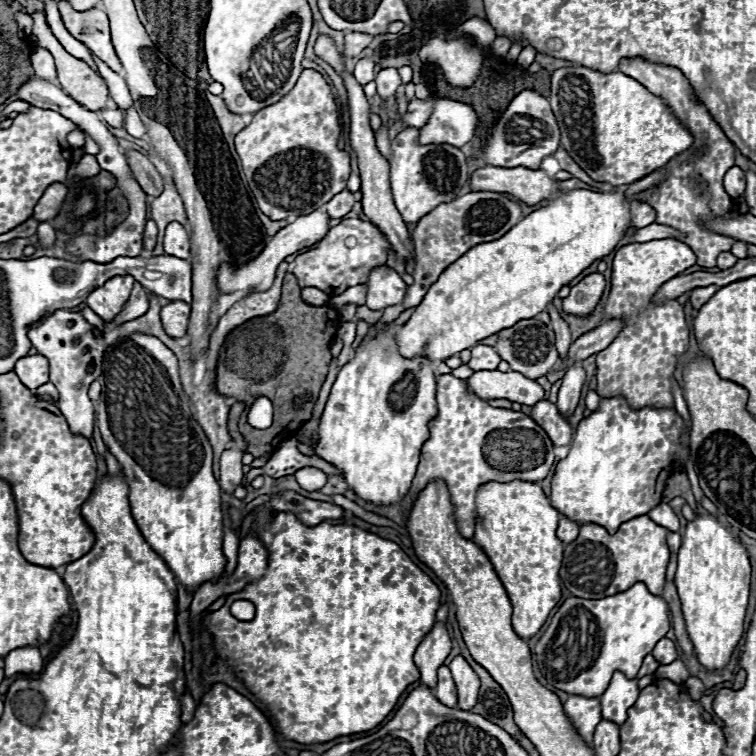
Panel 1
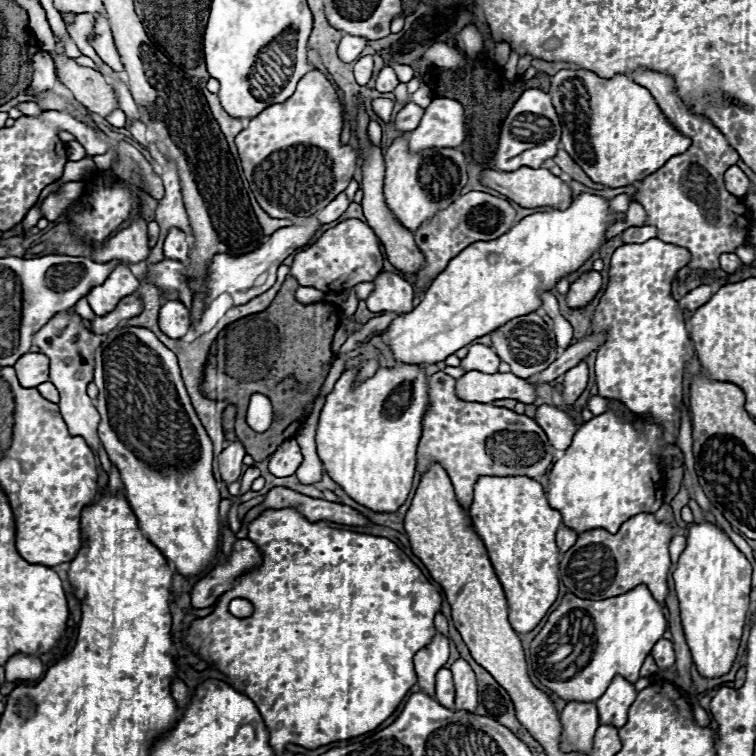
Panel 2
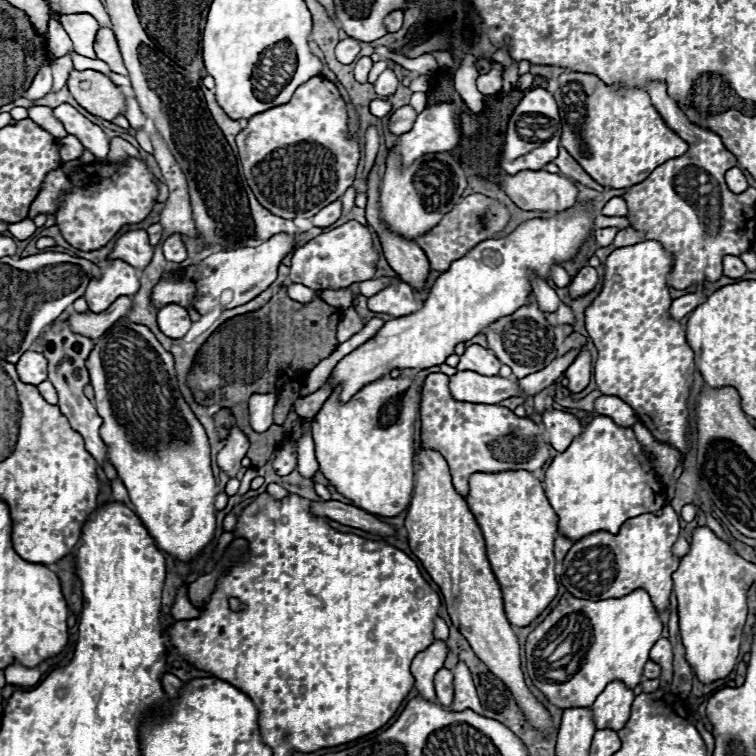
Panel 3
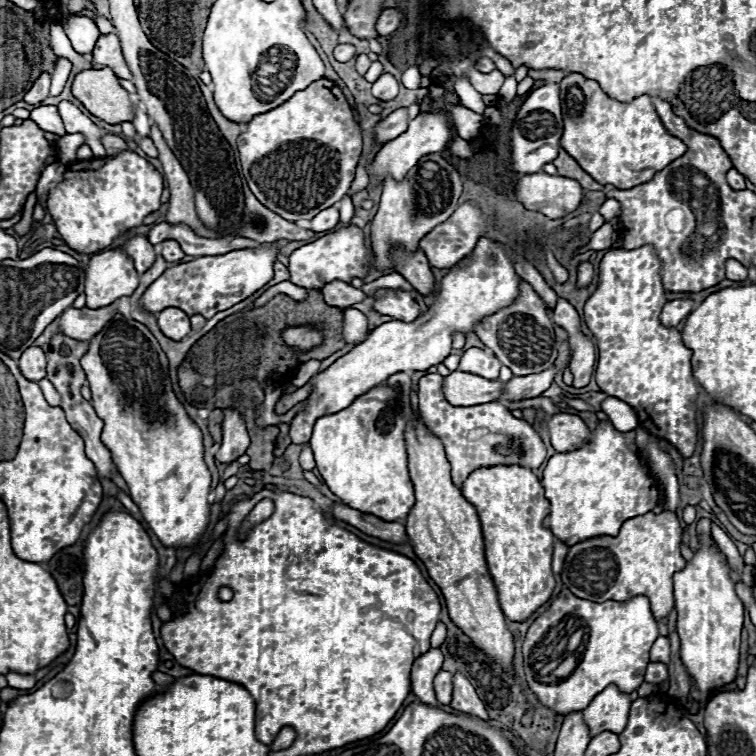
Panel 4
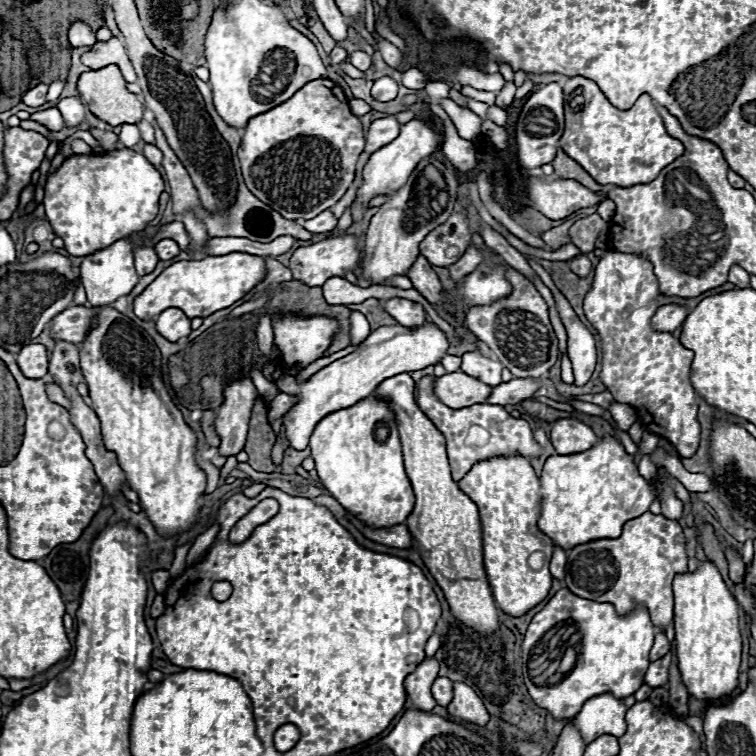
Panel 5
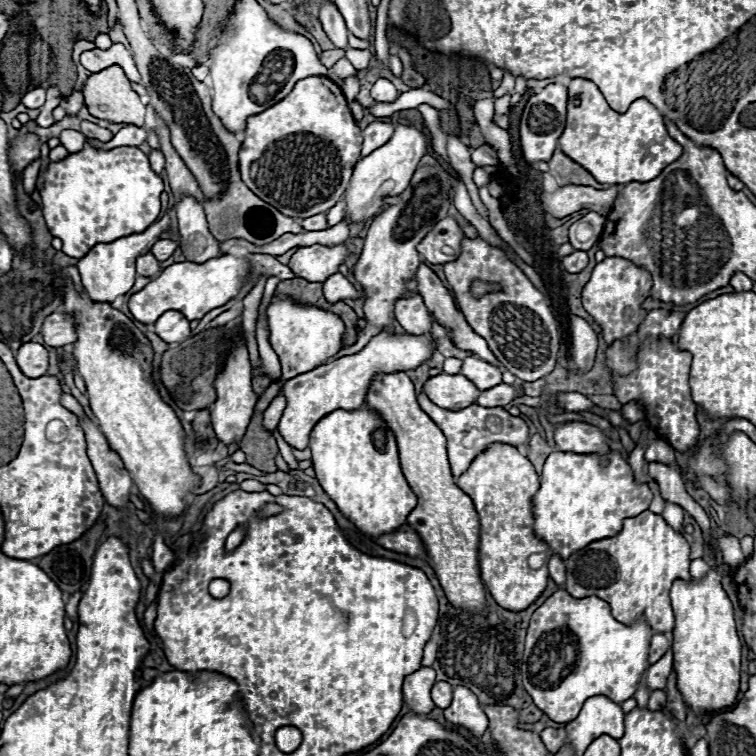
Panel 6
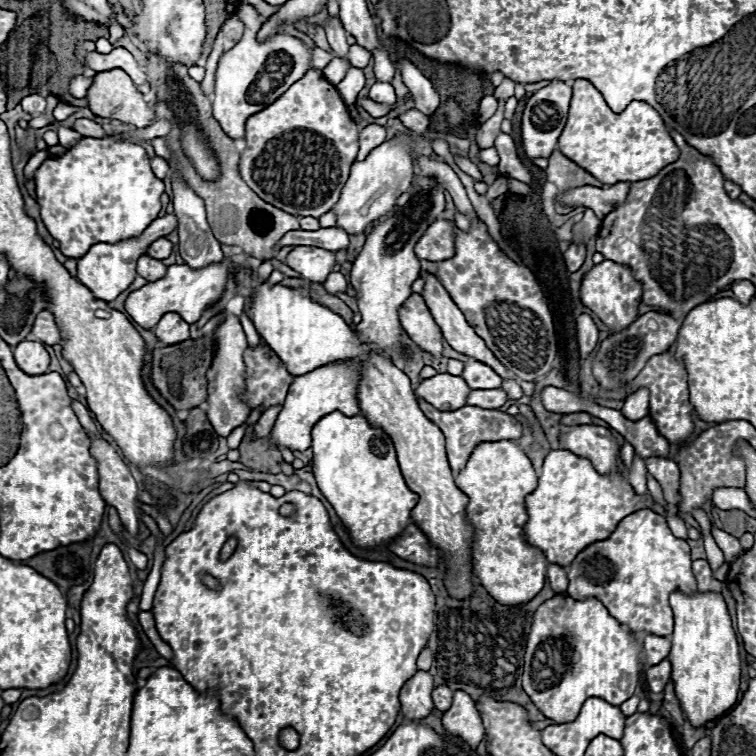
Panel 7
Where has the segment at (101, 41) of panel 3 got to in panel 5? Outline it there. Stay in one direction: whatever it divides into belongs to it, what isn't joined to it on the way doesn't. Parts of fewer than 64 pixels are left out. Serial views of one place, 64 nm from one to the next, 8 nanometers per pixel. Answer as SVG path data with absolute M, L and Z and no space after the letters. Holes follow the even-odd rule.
M112 36L106 42L96 42L92 46L92 50L82 56L82 64L86 64L90 70L104 68L108 64L116 64L126 82L134 82L136 80L136 72L134 72L130 60L128 60L126 48L122 46L122 42L116 36Z

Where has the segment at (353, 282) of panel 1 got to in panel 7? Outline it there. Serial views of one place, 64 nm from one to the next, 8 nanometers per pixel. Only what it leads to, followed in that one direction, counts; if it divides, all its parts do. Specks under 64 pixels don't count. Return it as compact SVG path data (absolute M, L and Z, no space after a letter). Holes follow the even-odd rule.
M296 246L288 258L286 264L300 274L304 280L312 282L324 282L328 274L336 266L336 254L332 250L324 250L318 246Z

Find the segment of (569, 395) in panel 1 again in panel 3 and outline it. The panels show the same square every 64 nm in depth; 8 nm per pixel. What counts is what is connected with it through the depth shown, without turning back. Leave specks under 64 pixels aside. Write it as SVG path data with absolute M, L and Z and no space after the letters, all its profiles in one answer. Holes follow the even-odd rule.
M584 348L578 354L578 358L574 360L574 364L564 372L564 378L568 378L568 390L570 390L570 394L578 394L578 392L582 392L588 386L590 372L592 372L590 352Z

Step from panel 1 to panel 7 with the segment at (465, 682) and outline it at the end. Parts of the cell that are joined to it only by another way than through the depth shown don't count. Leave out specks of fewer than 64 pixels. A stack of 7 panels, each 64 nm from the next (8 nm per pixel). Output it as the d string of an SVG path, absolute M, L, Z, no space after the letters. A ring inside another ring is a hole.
M454 692L452 708L444 712L442 724L448 736L464 740L470 748L476 748L484 738L484 724L480 712L476 710L476 702L466 692Z

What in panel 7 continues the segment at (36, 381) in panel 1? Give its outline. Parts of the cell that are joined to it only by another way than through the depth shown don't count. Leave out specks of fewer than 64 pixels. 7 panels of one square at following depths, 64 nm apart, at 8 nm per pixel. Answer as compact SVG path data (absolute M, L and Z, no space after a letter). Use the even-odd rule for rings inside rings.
M30 340L20 342L14 348L14 358L16 358L20 370L24 370L30 376L44 374L50 364L50 356L42 342L30 342Z

